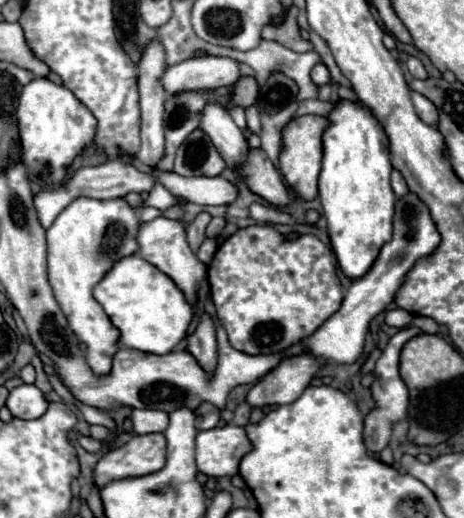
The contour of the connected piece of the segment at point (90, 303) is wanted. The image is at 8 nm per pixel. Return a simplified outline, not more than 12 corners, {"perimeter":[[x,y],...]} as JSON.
{"perimeter":[[79,197],[47,229],[49,283],[97,377],[119,331],[93,299],[137,251],[125,199]]}

